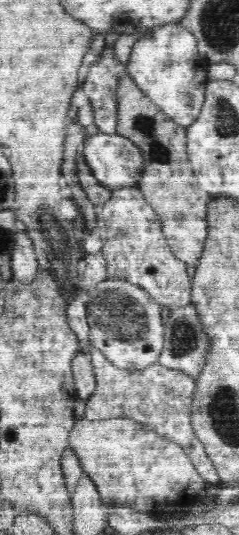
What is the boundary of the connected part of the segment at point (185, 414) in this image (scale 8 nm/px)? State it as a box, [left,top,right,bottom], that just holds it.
[85,345,218,483]

